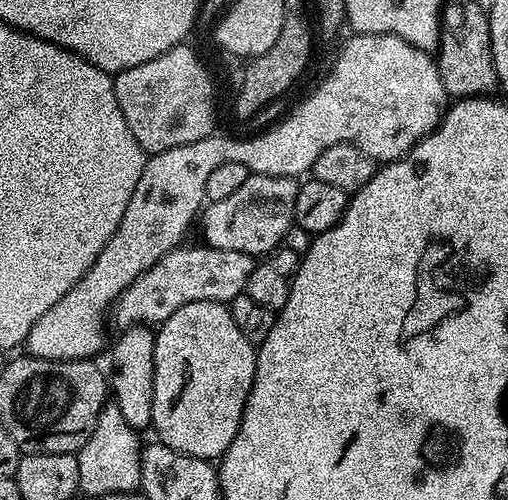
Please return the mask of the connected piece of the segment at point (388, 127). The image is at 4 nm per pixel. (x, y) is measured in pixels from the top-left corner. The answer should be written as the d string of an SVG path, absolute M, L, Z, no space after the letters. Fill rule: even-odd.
M353 34L350 37L342 46L333 69L326 74L325 81L290 116L283 117L266 132L250 140L236 140L233 136L214 134L199 142L187 142L187 146L171 146L171 150L152 153L145 161L143 174L135 186L135 194L131 194L131 202L127 202L123 222L119 222L115 234L95 258L91 270L87 270L87 274L83 274L83 278L79 278L79 282L75 282L75 286L67 290L67 294L63 294L63 298L59 298L51 310L47 310L47 314L43 314L35 326L31 326L27 341L28 355L44 360L88 360L96 357L96 352L105 344L105 336L101 333L105 328L105 311L108 308L110 311L122 290L131 286L135 278L151 270L151 266L155 266L163 254L184 241L181 239L188 234L192 224L194 227L206 203L207 174L223 166L223 162L243 162L250 173L259 176L301 178L312 169L315 158L319 158L327 146L354 144L375 162L392 162L406 156L427 133L436 130L447 107L436 59L430 53L411 46L411 42L391 34Z

